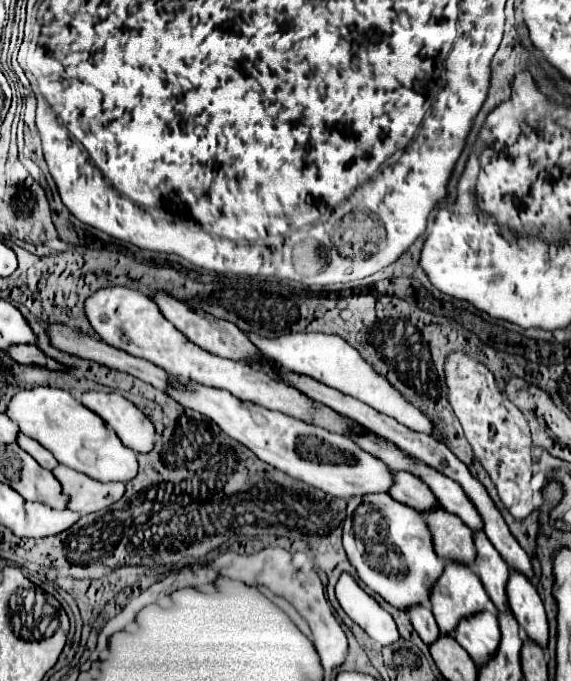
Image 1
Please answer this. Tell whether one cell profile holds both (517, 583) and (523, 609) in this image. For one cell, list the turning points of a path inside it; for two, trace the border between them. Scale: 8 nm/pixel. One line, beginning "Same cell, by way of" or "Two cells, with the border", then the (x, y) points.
Same cell, by way of (529, 598)

